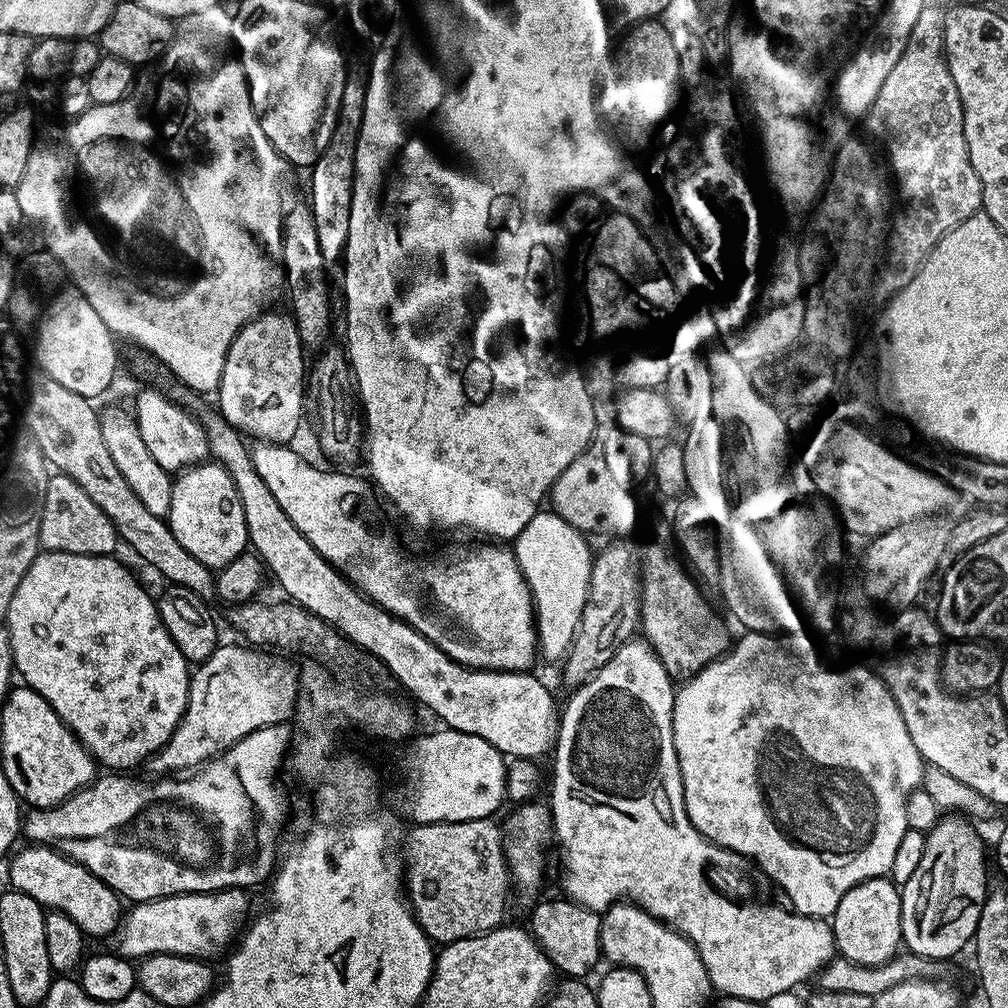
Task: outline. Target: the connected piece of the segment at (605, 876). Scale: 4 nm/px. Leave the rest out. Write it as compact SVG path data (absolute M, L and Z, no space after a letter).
M633 638L624 644L616 651L614 658L610 658L610 662L606 662L606 666L602 666L602 670L598 670L598 674L594 674L594 678L590 678L581 688L575 689L571 693L572 697L568 700L568 705L563 705L562 711L558 716L558 731L556 733L556 742L554 745L554 757L556 761L552 764L552 800L550 799L550 807L552 809L552 822L554 825L554 840L560 843L560 860L564 863L564 892L563 895L567 899L573 900L575 904L580 904L583 908L588 908L591 912L599 912L601 914L608 911L613 904L617 902L631 902L637 907L649 912L655 920L660 920L662 923L673 928L675 932L679 932L681 936L685 936L696 948L696 953L702 958L702 966L706 966L708 977L712 983L713 989L717 993L723 994L725 997L737 996L738 998L746 998L747 1000L758 1000L767 1002L770 998L774 998L774 994L782 994L783 992L791 992L797 986L795 984L804 984L808 979L815 977L819 972L827 966L831 960L837 955L836 939L832 933L832 925L827 919L819 916L804 916L801 912L789 910L788 912L776 912L776 908L736 908L736 904L728 904L728 900L720 900L720 896L716 896L716 892L712 892L712 888L708 888L708 884L704 884L704 864L728 864L728 860L732 860L732 851L729 848L720 848L717 844L711 844L708 839L701 834L698 829L690 822L690 818L686 814L686 806L684 805L684 791L682 790L682 774L678 766L678 754L674 750L674 738L672 737L672 707L674 706L674 698L676 697L676 688L668 671L662 666L660 659L656 657L656 652L640 638Z

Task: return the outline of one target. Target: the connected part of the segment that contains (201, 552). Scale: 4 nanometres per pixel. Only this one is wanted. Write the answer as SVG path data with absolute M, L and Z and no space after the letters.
M196 464L175 477L167 517L170 530L198 562L219 570L238 558L249 547L246 517L238 490L223 465Z

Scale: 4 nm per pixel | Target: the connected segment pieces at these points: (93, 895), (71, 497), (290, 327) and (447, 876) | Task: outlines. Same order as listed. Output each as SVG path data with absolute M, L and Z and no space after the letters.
M27 846L11 857L8 880L15 891L30 894L45 908L53 912L64 912L84 931L85 937L108 936L119 929L122 923L121 897L106 882L86 870L77 860L69 860L55 848Z
M53 475L48 482L44 513L40 527L40 547L46 552L111 556L117 550L118 537L114 522L102 514L102 509L90 499L90 494L69 476Z
M287 311L271 312L255 316L234 338L220 379L218 411L245 437L253 436L251 439L256 442L288 446L300 428L300 419L306 416L306 348L300 342L298 326L291 315Z
M495 819L467 820L466 822L438 822L437 824L416 824L408 832L408 837L404 840L404 852L402 851L402 871L404 883L406 885L406 895L412 913L416 916L416 921L420 923L420 928L428 939L437 945L443 946L450 942L458 942L462 938L471 936L481 936L484 932L490 932L493 928L499 928L505 923L504 915L508 912L508 892L510 896L510 877L508 874L508 863L504 858L504 838L502 828L499 823L495 824Z

